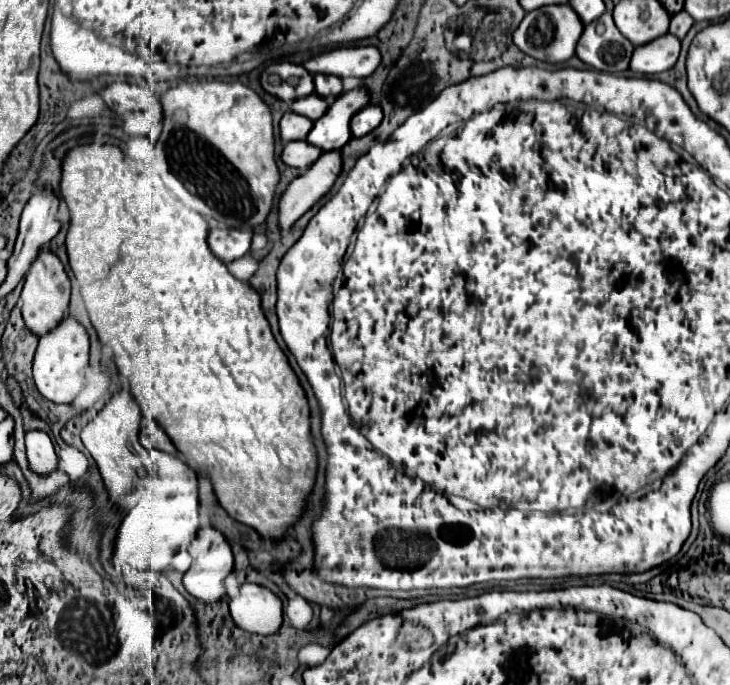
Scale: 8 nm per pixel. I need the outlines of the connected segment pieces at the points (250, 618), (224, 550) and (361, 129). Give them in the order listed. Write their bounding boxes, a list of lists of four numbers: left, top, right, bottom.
[[230,583,282,635],[182,527,234,605],[350,105,382,137]]

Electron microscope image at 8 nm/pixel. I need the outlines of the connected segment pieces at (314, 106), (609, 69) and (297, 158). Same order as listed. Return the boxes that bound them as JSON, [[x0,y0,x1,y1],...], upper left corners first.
[[290,93,328,121],[576,13,634,73],[280,141,320,169]]

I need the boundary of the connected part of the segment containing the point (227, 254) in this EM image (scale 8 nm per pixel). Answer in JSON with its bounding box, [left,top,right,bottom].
[208,227,252,263]

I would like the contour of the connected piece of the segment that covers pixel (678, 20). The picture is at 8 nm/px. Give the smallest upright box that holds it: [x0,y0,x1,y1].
[670,11,692,41]

